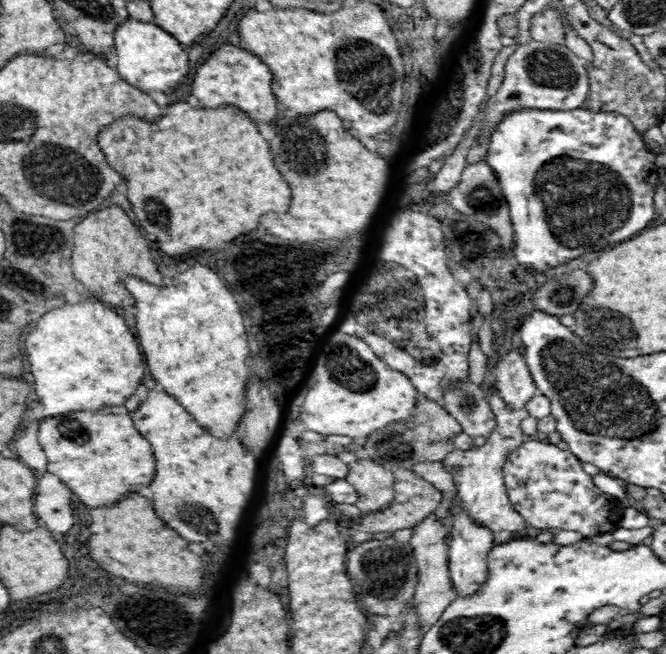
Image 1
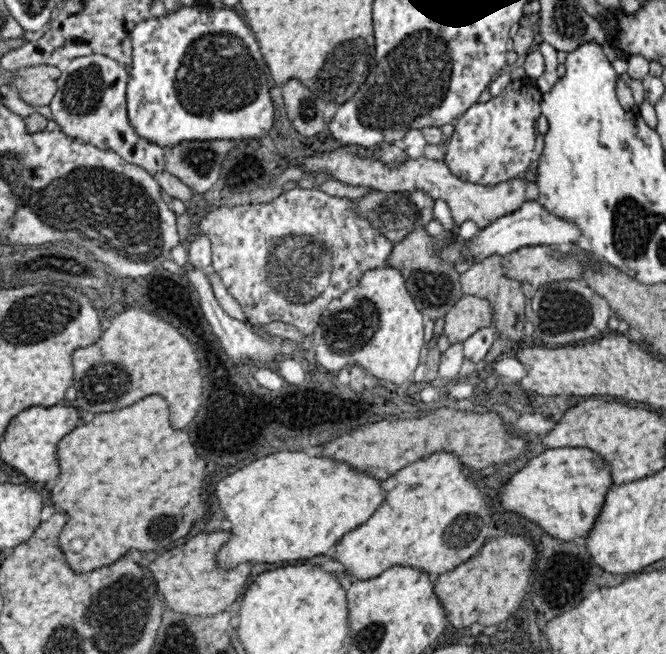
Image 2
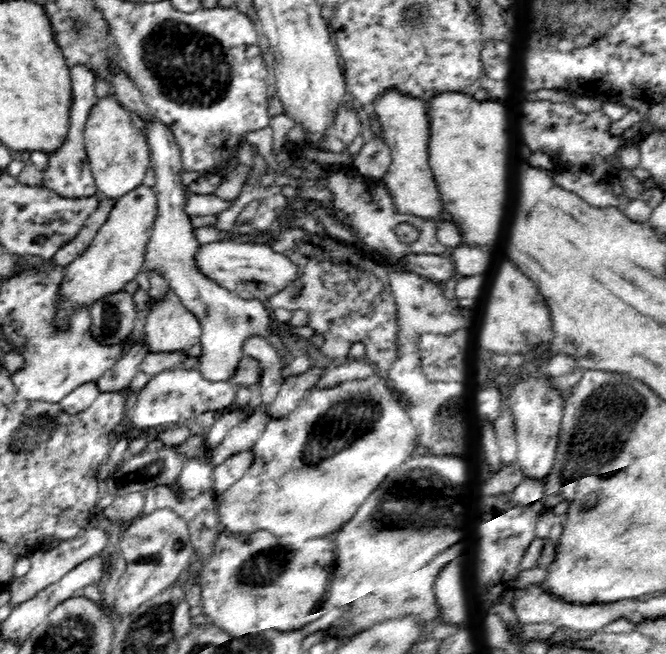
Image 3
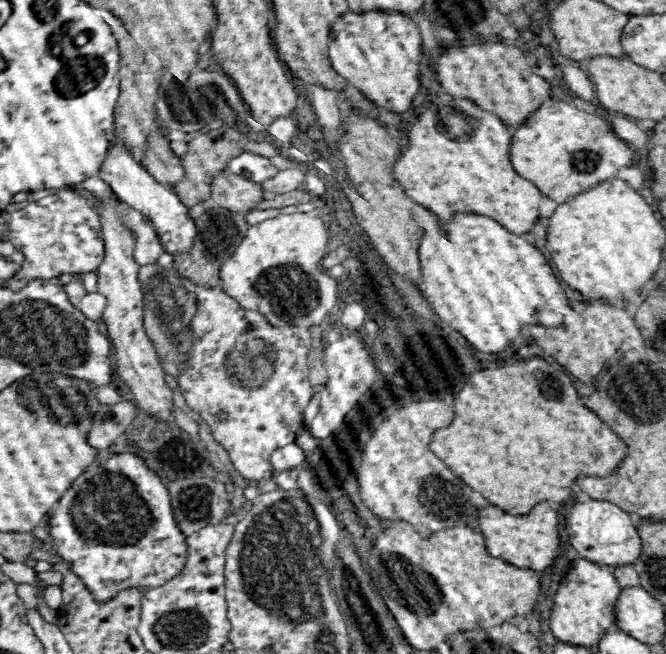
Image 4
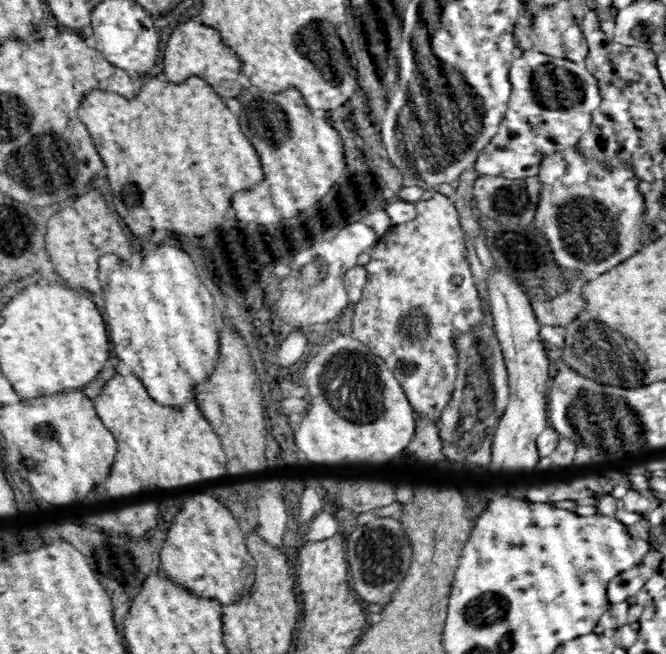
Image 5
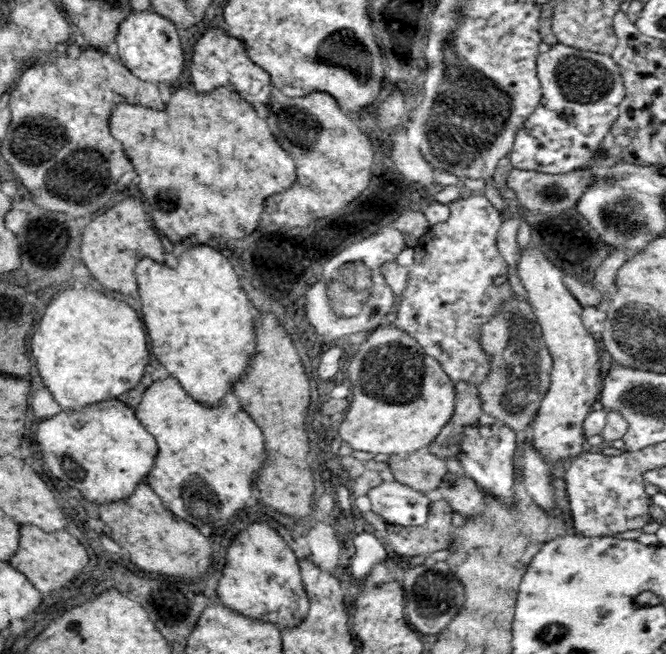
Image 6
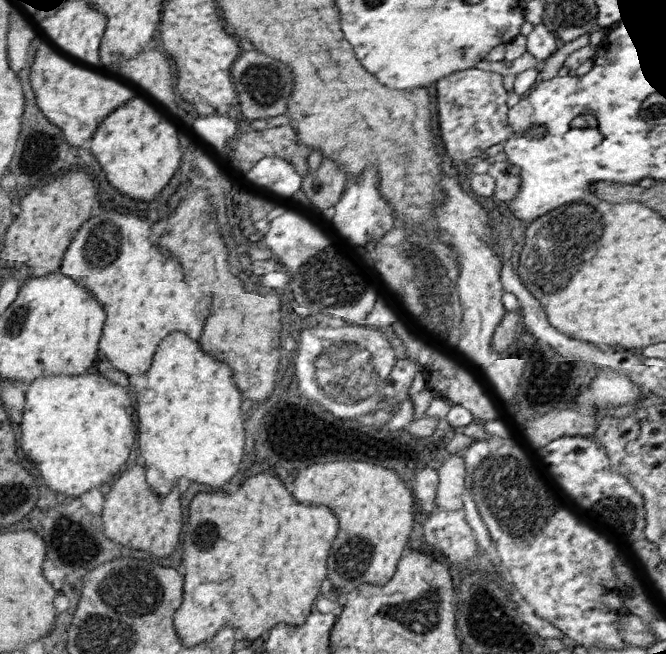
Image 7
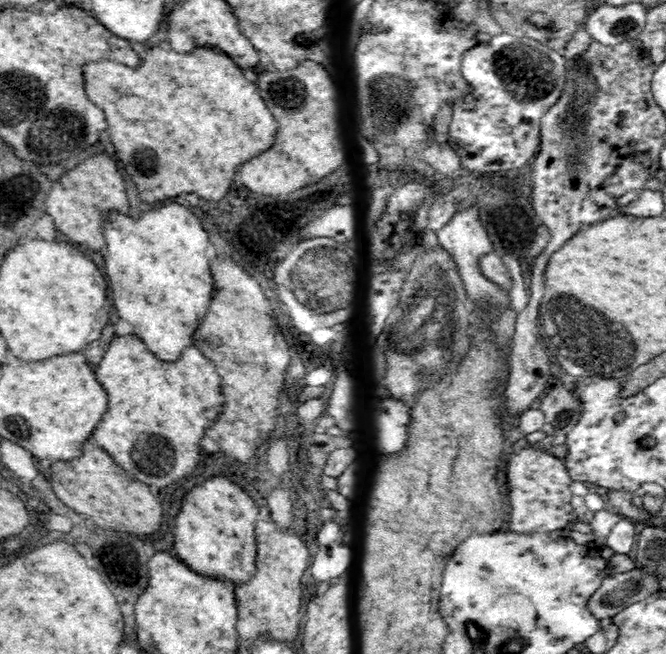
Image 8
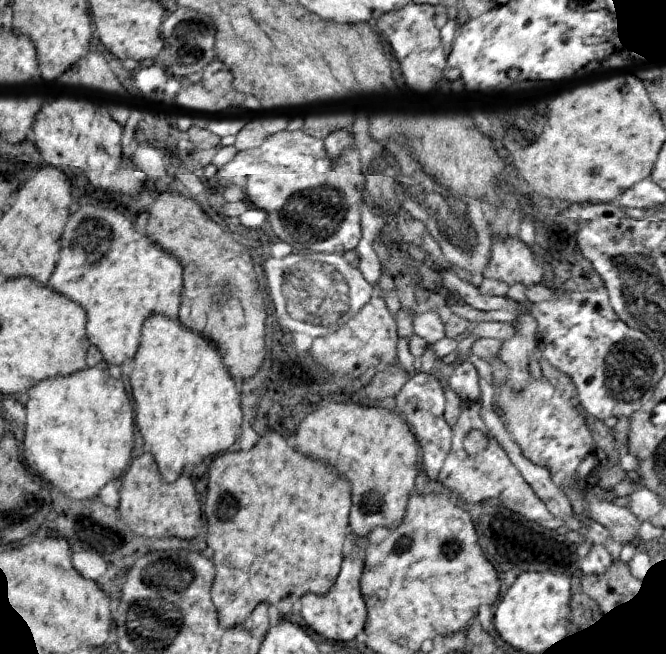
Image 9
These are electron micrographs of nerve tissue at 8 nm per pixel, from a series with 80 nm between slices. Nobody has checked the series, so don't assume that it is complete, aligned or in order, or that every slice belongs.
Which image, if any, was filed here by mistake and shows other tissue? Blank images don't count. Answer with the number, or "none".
3

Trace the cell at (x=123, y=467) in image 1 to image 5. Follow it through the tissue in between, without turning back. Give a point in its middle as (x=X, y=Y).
(x=60, y=443)

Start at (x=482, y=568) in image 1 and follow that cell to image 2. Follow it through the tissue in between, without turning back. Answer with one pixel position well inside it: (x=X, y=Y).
(x=533, y=224)

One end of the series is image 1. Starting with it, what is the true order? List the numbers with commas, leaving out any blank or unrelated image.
1, 2, 4, 5, 6, 7, 8, 9

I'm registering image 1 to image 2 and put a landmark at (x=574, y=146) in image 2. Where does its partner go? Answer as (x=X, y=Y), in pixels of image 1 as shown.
(x=551, y=567)

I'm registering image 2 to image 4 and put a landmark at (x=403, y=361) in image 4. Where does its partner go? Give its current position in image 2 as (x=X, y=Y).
(x=237, y=408)

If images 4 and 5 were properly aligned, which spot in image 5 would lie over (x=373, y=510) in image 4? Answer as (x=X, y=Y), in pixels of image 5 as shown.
(x=342, y=139)

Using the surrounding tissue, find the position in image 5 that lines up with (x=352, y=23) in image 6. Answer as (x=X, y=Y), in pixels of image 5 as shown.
(x=322, y=13)

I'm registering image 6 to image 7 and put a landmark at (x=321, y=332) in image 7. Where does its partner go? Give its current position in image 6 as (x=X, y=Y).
(x=336, y=340)

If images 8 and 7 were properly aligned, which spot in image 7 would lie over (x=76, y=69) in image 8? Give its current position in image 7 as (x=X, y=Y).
(x=170, y=652)

